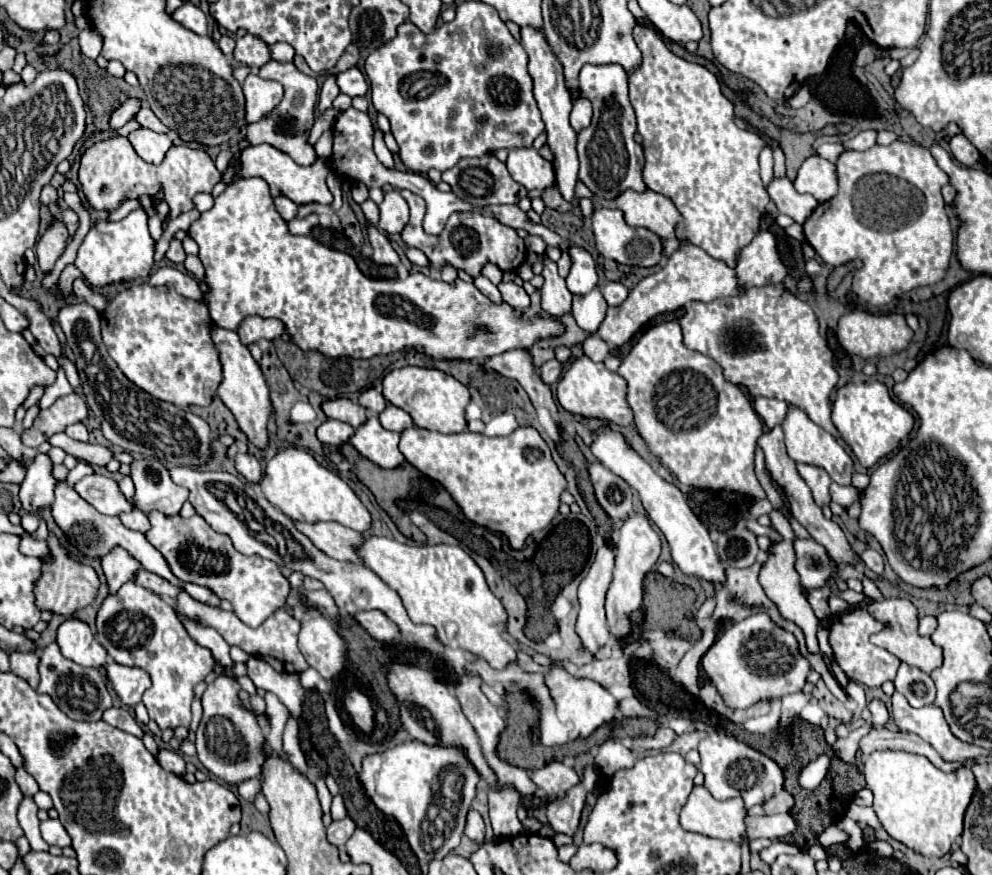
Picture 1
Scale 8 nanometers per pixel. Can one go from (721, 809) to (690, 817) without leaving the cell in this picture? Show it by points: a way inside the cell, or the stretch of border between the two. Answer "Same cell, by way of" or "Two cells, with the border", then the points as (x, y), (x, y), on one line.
Same cell, by way of (705, 818)

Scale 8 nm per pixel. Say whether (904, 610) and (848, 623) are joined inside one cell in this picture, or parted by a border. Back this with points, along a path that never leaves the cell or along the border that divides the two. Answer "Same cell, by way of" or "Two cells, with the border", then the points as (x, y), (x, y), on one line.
Two cells, with the border (874, 601), (868, 607), (869, 612), (872, 612), (873, 618), (890, 625), (890, 628), (881, 630), (870, 637), (870, 641), (875, 646)

